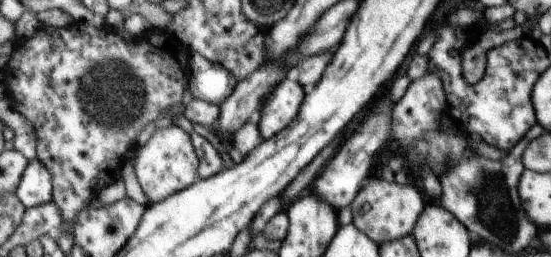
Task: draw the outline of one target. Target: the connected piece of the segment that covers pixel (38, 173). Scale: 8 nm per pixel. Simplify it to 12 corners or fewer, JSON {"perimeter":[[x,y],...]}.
{"perimeter":[[29,161],[16,195],[28,210],[52,202],[52,175]]}

